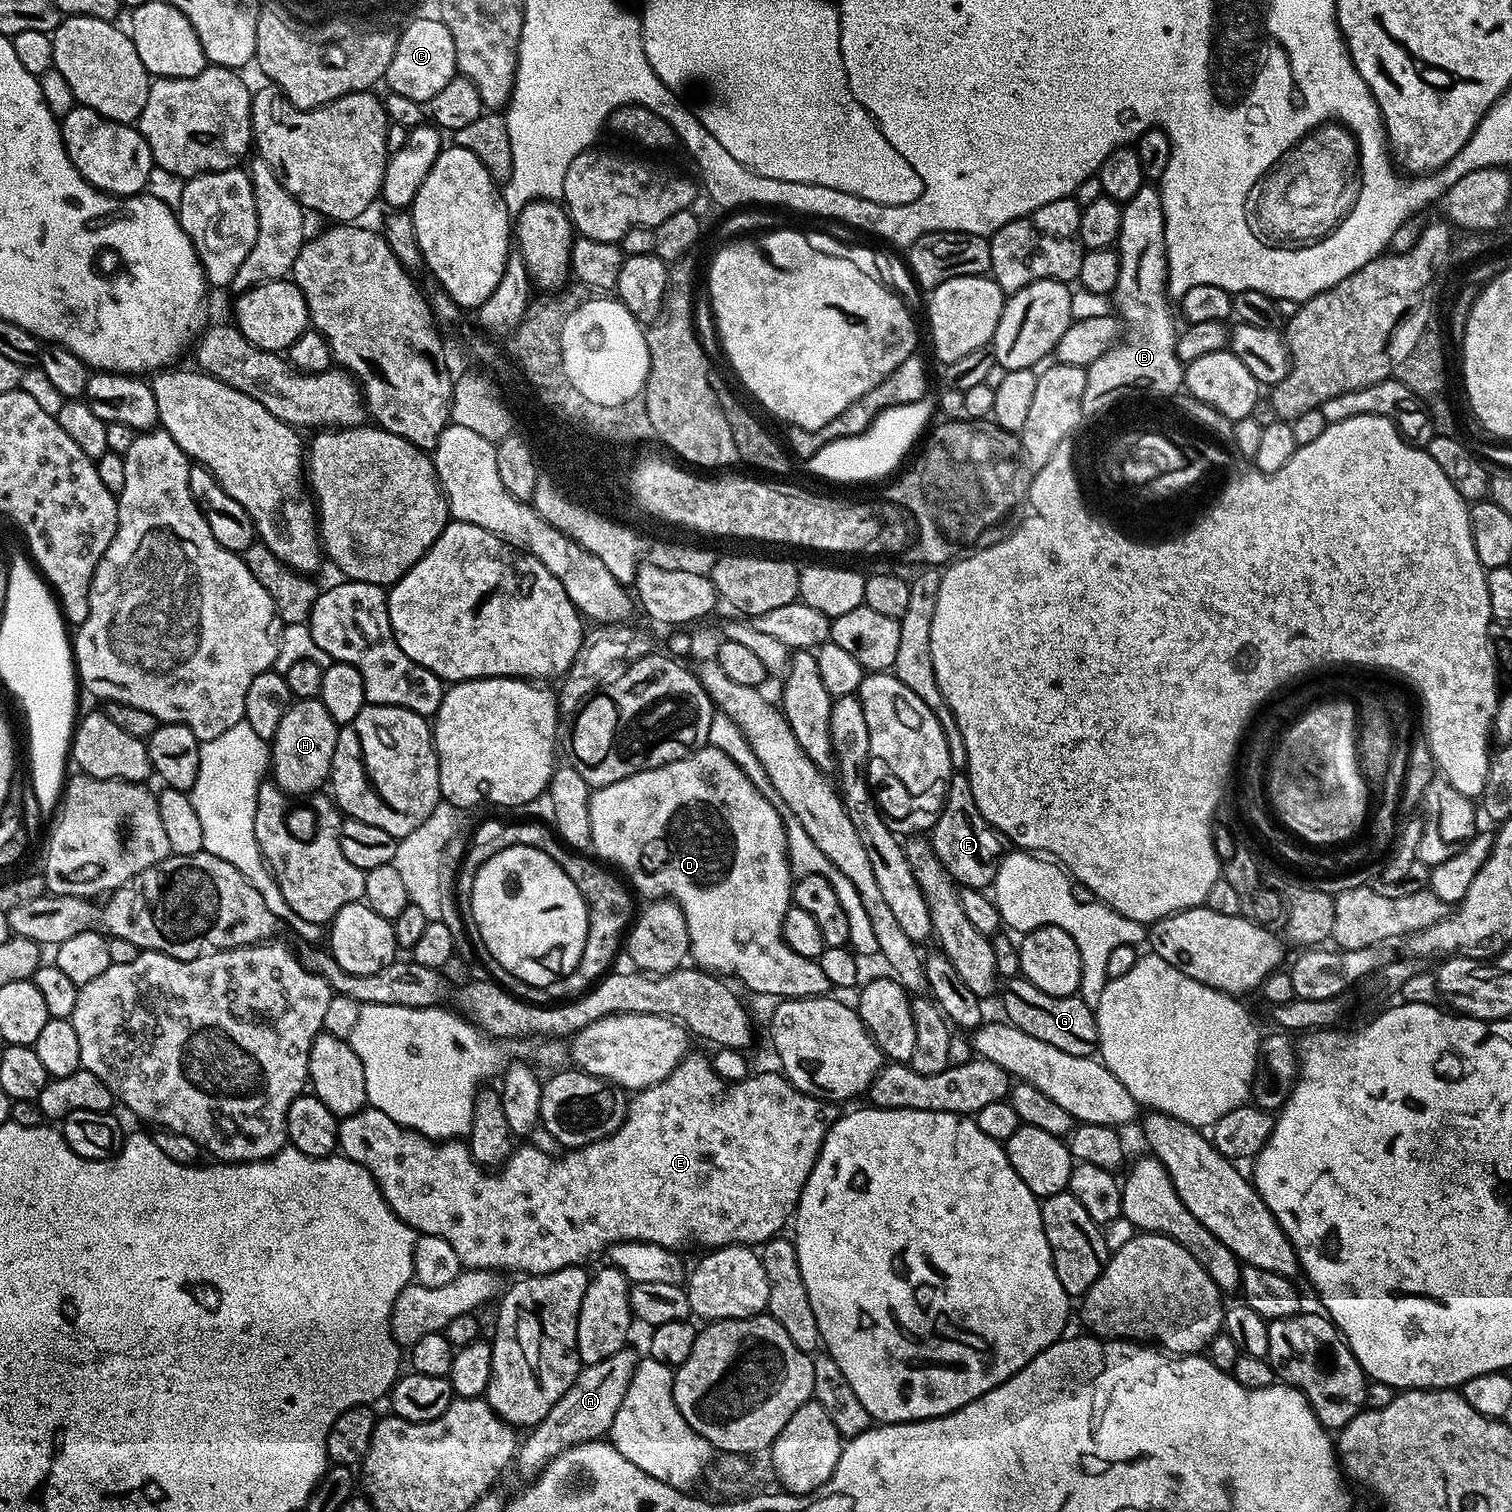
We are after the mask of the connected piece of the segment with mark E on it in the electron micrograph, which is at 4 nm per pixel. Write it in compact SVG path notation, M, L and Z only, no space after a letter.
M689 1054L680 1061L675 1070L662 1082L649 1088L639 1089L636 1096L627 1101L628 1112L624 1121L614 1135L588 1144L584 1148L574 1148L565 1151L564 1157L551 1156L540 1148L517 1147L511 1153L499 1170L485 1170L472 1157L467 1143L453 1138L443 1142L428 1139L421 1132L413 1132L411 1128L404 1128L394 1118L382 1114L382 1110L365 1106L359 1112L343 1117L336 1126L336 1143L339 1151L355 1164L361 1164L371 1176L376 1179L376 1185L384 1195L394 1215L406 1222L417 1233L425 1236L441 1236L454 1246L454 1254L458 1254L461 1265L465 1269L486 1268L501 1270L509 1268L516 1274L529 1276L545 1276L563 1268L575 1268L587 1265L591 1256L605 1251L608 1245L616 1244L619 1240L645 1240L671 1250L679 1249L679 1244L710 1244L708 1246L747 1245L760 1246L765 1240L773 1239L776 1232L784 1223L789 1223L790 1217L796 1211L801 1190L812 1173L817 1158L820 1156L821 1146L828 1135L828 1129L837 1119L838 1111L826 1104L823 1099L809 1096L793 1087L783 1073L773 1072L753 1073L738 1083L730 1084L721 1080L718 1073L712 1068L711 1059L707 1055L695 1056Z

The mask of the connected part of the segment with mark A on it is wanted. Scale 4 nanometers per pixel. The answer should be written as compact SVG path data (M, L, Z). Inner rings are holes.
M622 1347L602 1362L585 1365L566 1394L551 1407L546 1418L542 1418L542 1422L538 1422L525 1435L528 1436L525 1440L523 1437L514 1457L514 1468L528 1476L524 1478L535 1477L545 1464L566 1449L585 1444L588 1440L607 1437L611 1433L614 1415L629 1389L638 1363L638 1355L631 1348Z

